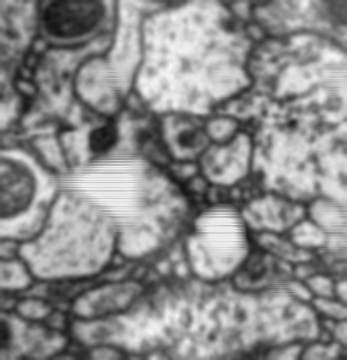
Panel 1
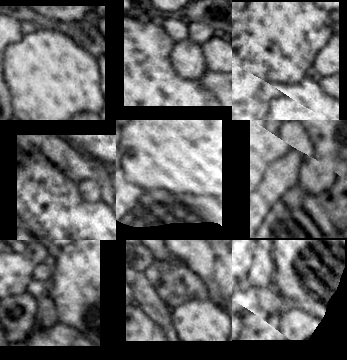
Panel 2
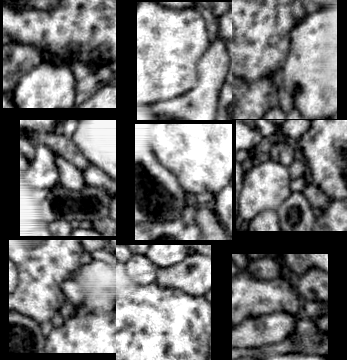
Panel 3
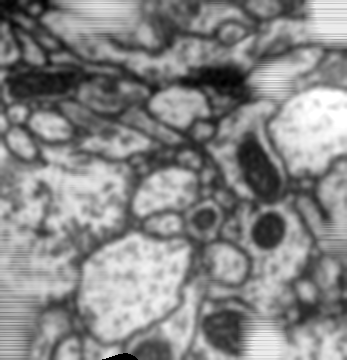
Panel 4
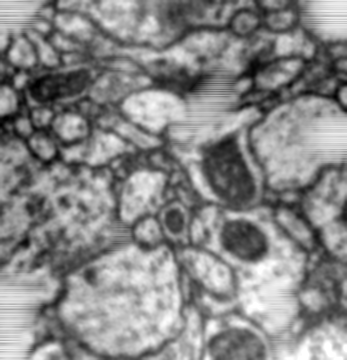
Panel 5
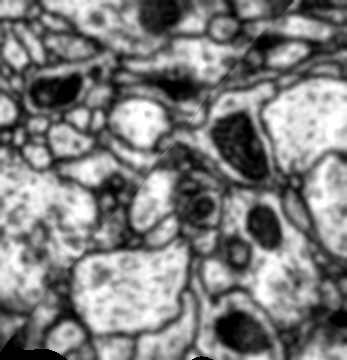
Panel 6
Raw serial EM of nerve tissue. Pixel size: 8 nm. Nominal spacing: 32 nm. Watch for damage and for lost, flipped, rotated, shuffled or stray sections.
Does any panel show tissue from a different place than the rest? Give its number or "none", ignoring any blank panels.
none

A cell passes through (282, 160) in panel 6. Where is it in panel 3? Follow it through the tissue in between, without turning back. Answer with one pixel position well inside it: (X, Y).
(207, 139)

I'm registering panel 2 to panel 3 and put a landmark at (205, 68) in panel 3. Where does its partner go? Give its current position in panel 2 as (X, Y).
(271, 176)

